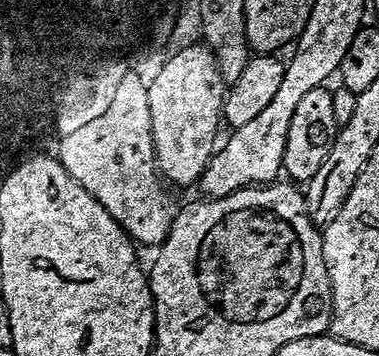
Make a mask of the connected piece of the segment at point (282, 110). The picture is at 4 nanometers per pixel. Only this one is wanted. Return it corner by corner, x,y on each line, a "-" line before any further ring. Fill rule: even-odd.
282,78
276,94
263,108
248,117
244,123
235,127
224,146
209,157
198,179
201,192
207,197
226,196
236,189
252,186
257,183
269,183
276,175
286,156
286,138
291,116
295,112
296,103
308,90
302,88
302,80
286,80

